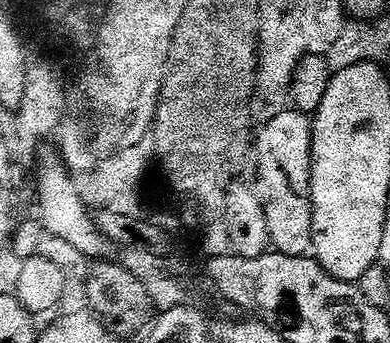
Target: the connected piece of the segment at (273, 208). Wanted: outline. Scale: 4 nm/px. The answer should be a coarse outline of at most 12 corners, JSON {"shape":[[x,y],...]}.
{"shape":[[289,108],[255,138],[272,249],[313,249],[313,122]]}

